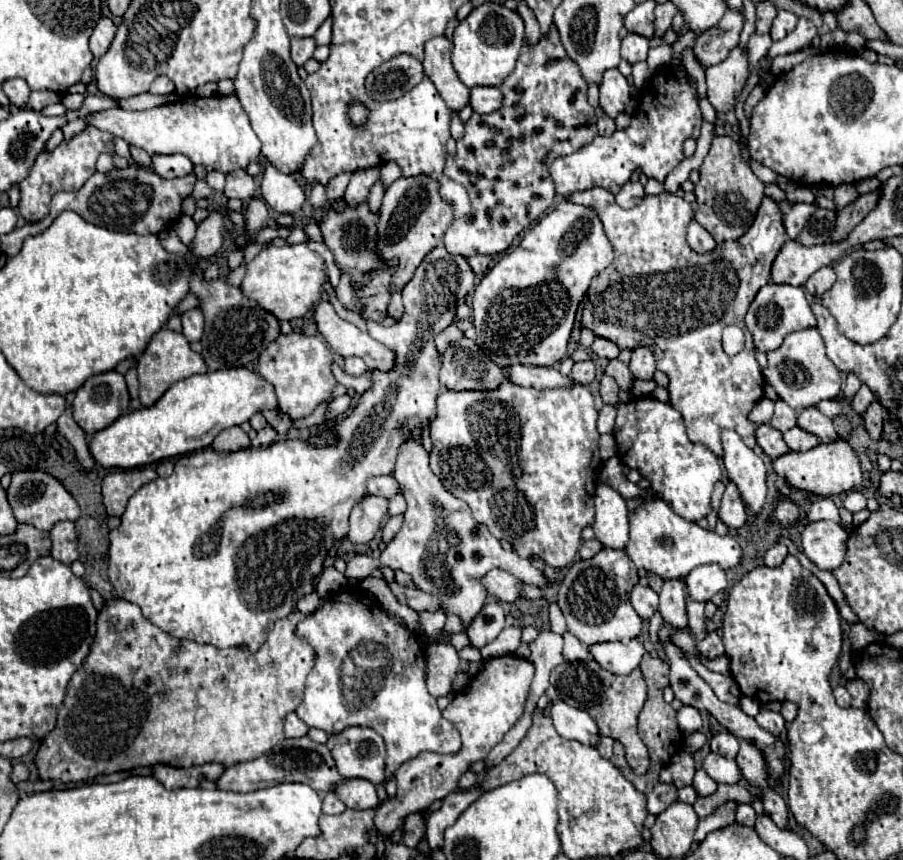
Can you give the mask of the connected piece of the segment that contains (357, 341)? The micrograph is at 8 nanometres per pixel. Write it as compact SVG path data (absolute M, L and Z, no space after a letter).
M322 300L314 306L314 322L326 344L340 356L358 356L368 368L390 370L394 366L394 352L376 342L370 334L358 330L354 324L342 320L330 302Z

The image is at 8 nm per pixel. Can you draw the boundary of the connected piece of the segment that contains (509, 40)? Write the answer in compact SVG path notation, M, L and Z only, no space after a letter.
M486 2L482 6L476 6L468 18L458 24L452 44L452 66L468 88L500 86L500 82L512 74L518 54L524 46L524 22L518 12L508 10L502 4Z

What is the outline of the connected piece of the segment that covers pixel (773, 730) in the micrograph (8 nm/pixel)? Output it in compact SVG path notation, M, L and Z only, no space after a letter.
M760 710L760 714L756 716L756 722L774 736L778 736L786 728L784 718L778 712L770 712L770 710Z

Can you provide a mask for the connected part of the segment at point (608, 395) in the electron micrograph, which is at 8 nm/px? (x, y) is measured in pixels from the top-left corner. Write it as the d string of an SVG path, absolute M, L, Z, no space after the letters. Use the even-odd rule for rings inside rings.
M606 376L600 380L600 396L604 400L604 404L610 404L610 406L616 406L620 400L618 400L618 394L620 394L620 388L618 384L614 382L614 378Z

